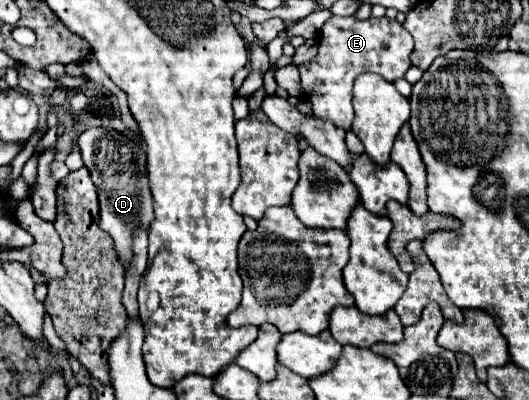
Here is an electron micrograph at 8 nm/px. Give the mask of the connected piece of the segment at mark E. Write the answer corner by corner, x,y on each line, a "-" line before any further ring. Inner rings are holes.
331,16
321,28
317,56
299,66
301,86
303,86
303,92
305,92
307,100
313,106
313,114
317,118
331,120
333,124
337,124
337,128
351,130
351,122
353,122
351,98
353,98
353,82
355,82
355,78
365,74
365,72
372,72
383,76
387,82
395,82
397,78
403,78
403,74
411,66
411,62
409,62
411,50
413,50
413,38
409,36
409,32
397,20
391,20
387,16
383,16
383,18
367,18
367,20
359,20
355,16

